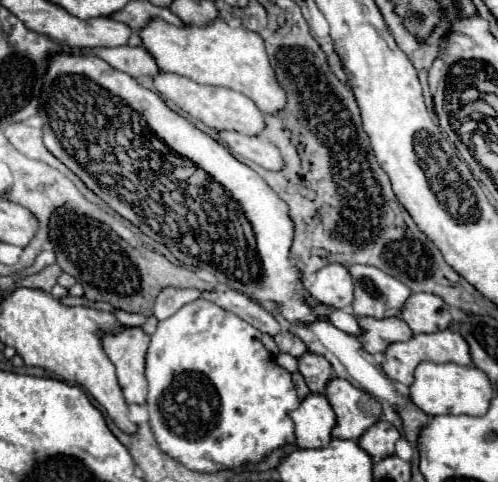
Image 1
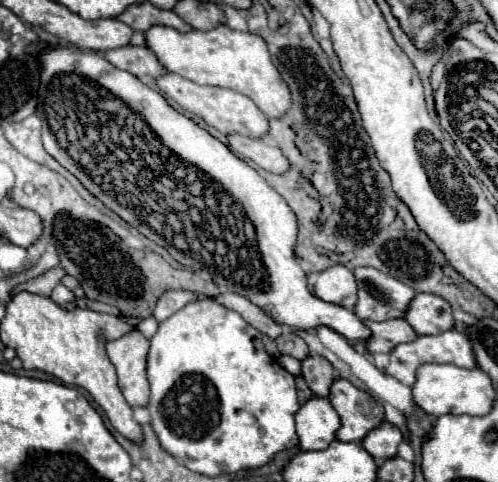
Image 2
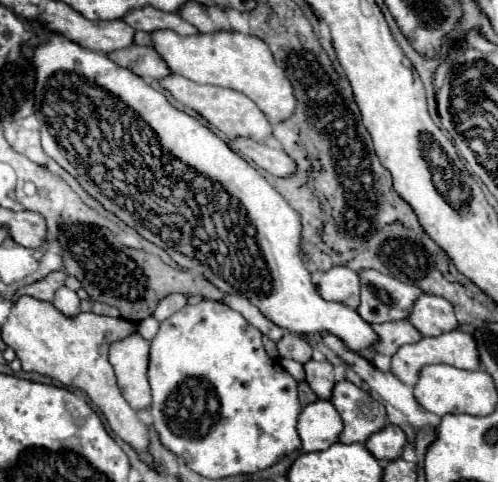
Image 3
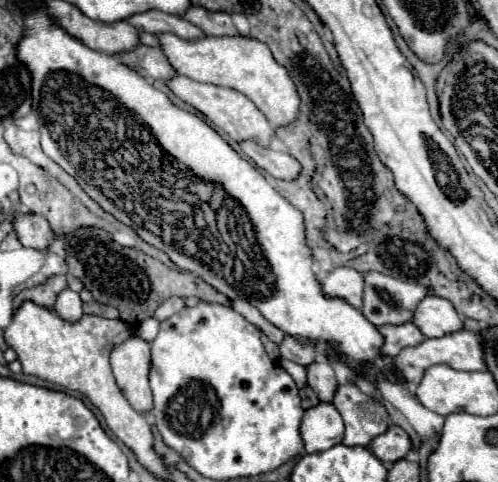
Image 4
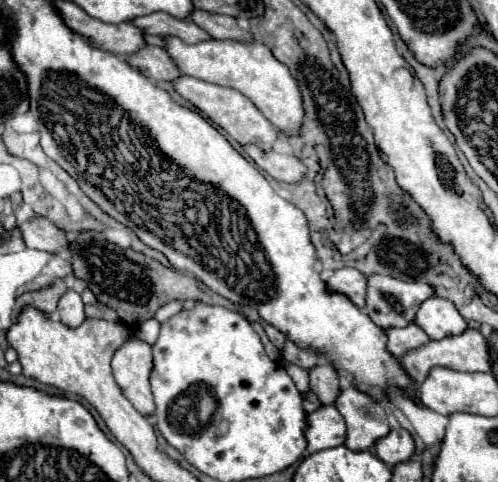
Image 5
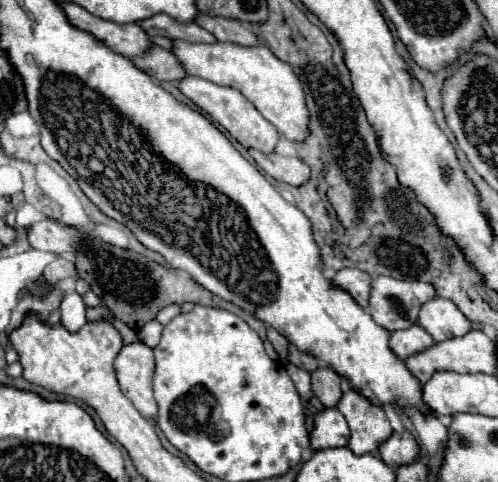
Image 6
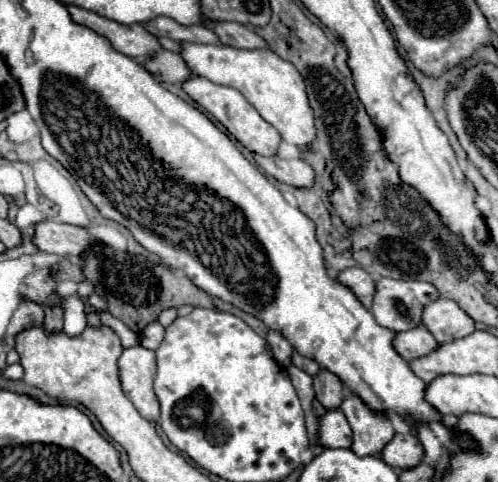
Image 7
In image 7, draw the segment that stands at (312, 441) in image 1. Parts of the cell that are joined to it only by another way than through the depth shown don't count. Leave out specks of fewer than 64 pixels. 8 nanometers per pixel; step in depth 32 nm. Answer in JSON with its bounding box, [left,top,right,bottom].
[316,410,352,448]

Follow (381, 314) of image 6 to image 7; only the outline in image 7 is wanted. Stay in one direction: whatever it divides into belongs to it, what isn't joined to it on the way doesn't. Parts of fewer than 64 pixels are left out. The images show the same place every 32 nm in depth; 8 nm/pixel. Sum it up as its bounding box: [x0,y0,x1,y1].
[370,278,438,332]

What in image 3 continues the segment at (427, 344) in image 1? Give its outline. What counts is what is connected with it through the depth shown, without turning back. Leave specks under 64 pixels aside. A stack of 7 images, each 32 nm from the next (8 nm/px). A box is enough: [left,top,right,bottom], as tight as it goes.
[390,330,480,386]

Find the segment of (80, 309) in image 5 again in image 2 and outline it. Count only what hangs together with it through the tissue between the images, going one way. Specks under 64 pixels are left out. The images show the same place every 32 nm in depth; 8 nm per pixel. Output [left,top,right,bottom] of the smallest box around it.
[52,284,74,310]

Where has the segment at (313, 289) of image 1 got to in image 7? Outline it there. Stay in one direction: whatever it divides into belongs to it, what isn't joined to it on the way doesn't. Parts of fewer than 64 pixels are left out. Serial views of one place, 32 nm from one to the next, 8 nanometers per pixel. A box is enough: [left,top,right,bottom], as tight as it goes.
[336,268,374,308]

